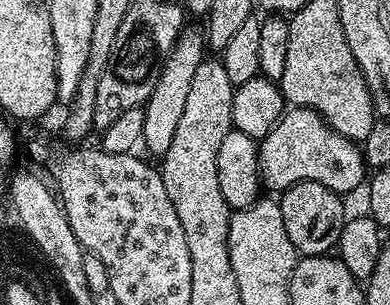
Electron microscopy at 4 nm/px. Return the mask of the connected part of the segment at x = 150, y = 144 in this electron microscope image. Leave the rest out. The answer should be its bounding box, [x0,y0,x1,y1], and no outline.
[142,26,205,158]

